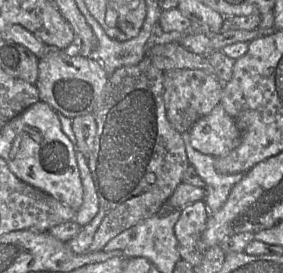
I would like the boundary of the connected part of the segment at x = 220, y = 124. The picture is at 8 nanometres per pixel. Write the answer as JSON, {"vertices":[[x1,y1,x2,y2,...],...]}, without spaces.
{"vertices":[[220,104,190,128,189,137,194,149,215,158,228,155,241,142,234,120]]}

